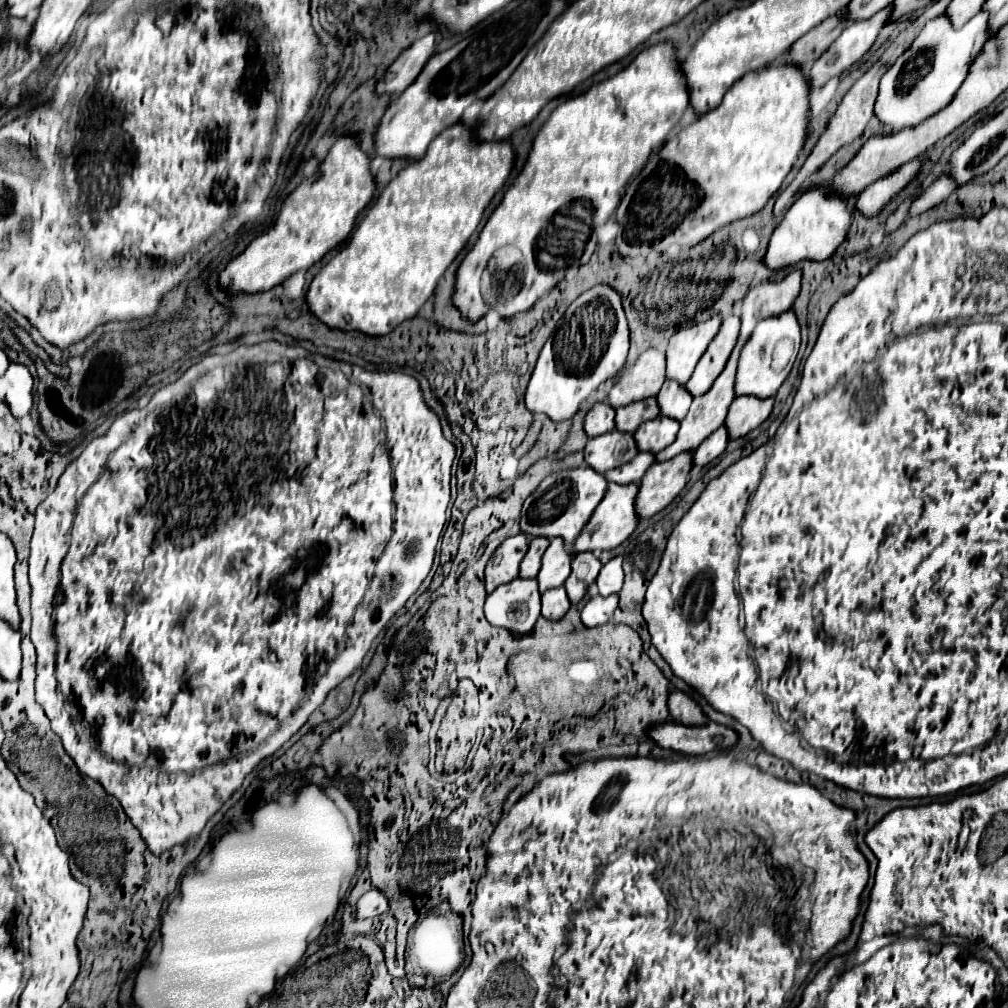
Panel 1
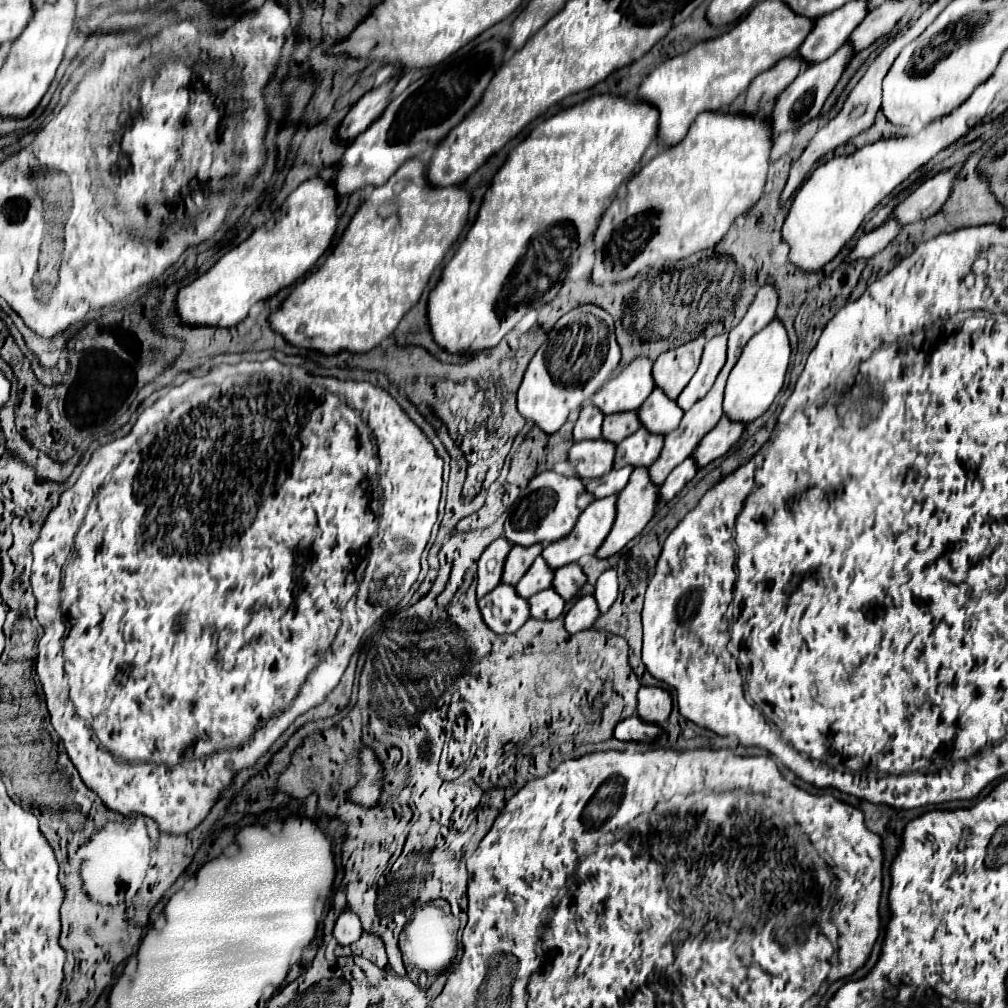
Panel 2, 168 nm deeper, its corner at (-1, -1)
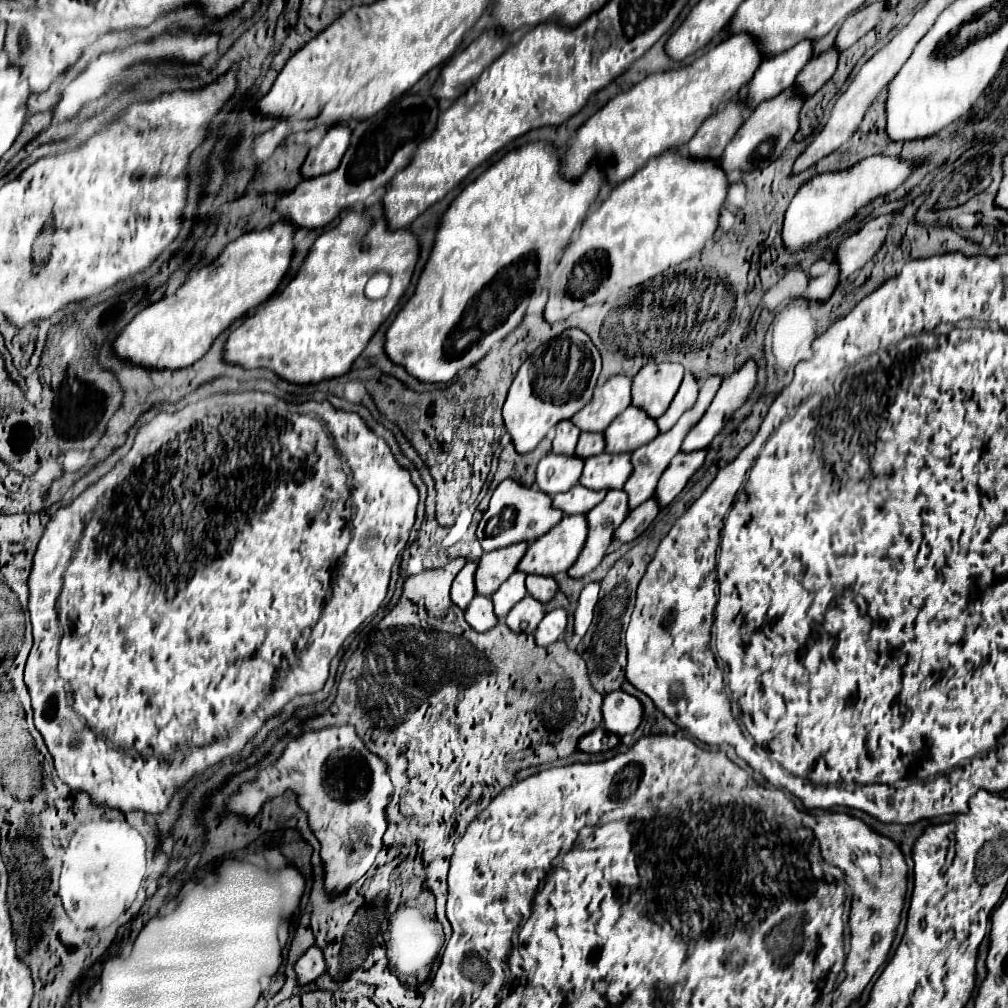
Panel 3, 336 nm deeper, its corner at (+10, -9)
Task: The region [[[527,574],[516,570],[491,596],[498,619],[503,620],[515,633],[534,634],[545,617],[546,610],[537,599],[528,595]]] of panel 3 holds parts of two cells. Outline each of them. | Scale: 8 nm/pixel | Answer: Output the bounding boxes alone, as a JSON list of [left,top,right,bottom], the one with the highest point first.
[[490,570,528,621],[503,595,545,634]]

